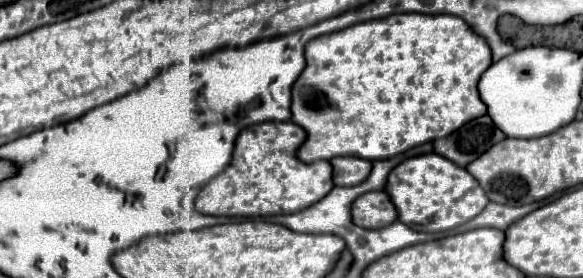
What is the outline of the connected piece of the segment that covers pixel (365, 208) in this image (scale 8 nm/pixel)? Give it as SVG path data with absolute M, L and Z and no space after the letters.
M385 191L363 193L351 205L351 219L357 227L365 229L381 229L391 225L397 219L397 211Z

